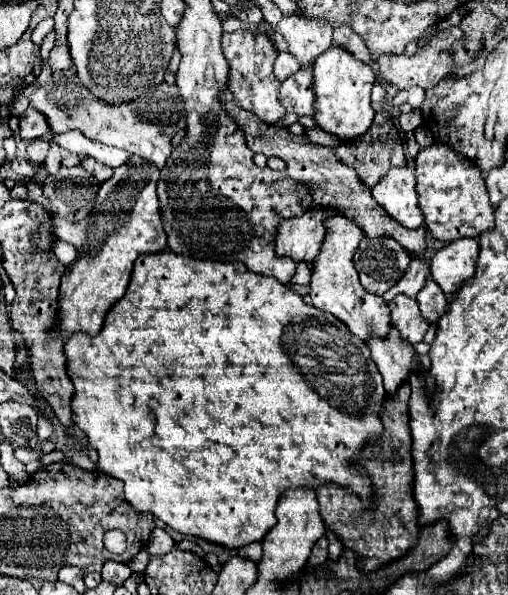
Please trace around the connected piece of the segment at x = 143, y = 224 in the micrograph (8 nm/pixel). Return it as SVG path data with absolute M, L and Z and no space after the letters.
M133 156L129 164L117 166L113 176L99 186L95 208L89 218L81 222L55 218L55 236L79 250L79 258L67 266L61 280L59 330L99 332L107 310L125 294L137 256L167 248L167 234L159 212L157 180L159 168L139 156Z

